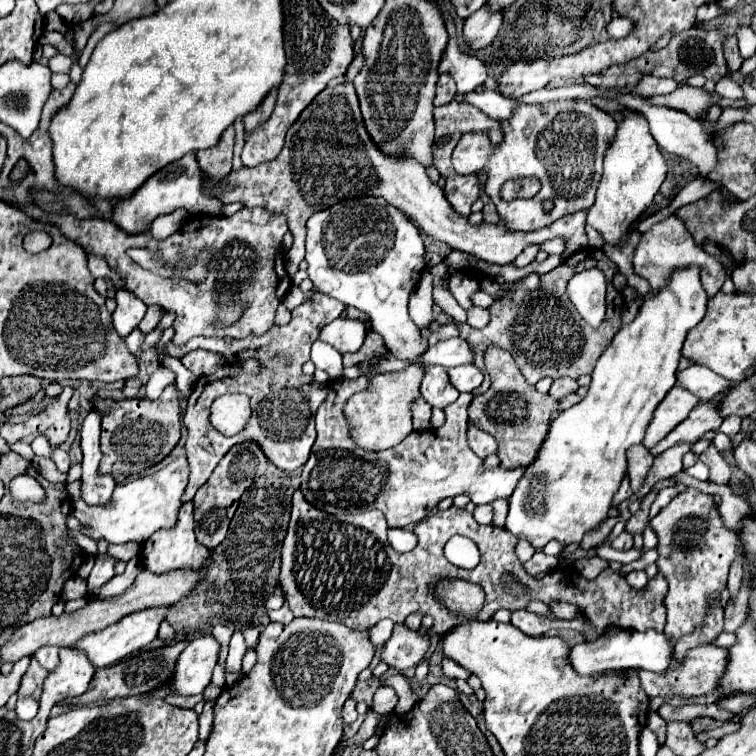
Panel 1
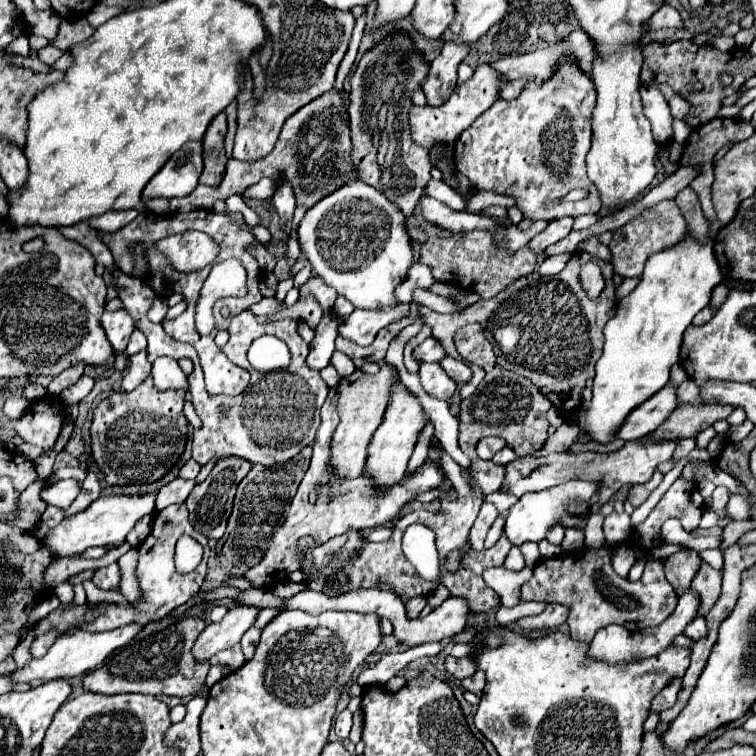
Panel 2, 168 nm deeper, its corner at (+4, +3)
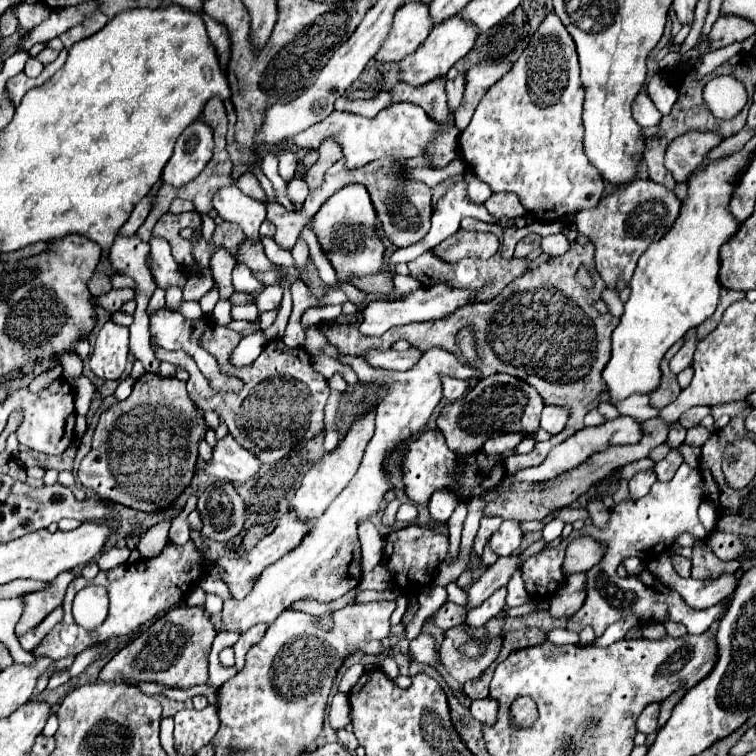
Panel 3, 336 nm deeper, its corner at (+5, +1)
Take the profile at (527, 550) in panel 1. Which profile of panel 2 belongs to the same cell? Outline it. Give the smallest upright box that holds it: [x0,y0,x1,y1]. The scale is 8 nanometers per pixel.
[519,543,541,567]

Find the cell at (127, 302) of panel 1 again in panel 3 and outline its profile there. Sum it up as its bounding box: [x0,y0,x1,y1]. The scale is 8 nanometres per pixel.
[90,319,128,379]

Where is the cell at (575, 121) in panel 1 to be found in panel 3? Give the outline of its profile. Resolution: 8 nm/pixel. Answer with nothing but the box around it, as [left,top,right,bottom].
[458,13,604,221]

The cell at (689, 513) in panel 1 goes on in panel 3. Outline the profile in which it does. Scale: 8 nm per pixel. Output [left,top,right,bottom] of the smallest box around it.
[672,555,690,577]

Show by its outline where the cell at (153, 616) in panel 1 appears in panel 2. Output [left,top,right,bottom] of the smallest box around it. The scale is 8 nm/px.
[9,625,141,685]

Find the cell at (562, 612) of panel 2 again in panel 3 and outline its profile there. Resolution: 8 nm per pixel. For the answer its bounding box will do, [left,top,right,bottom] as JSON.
[548,573,586,619]

